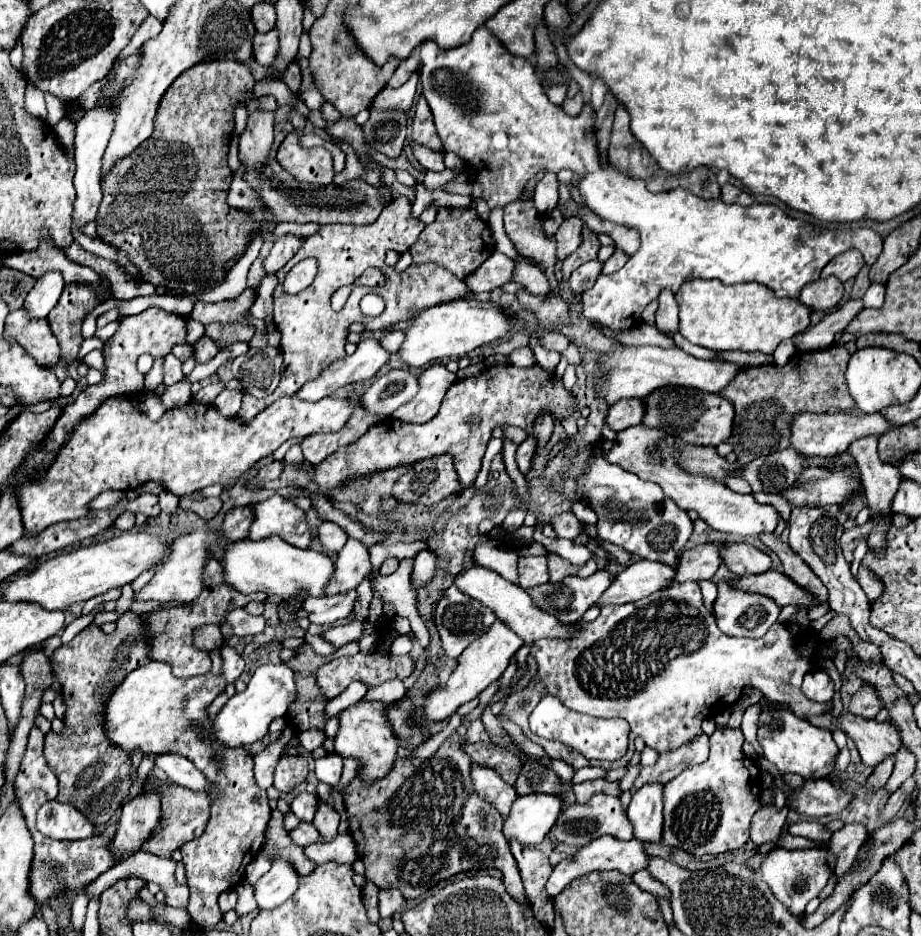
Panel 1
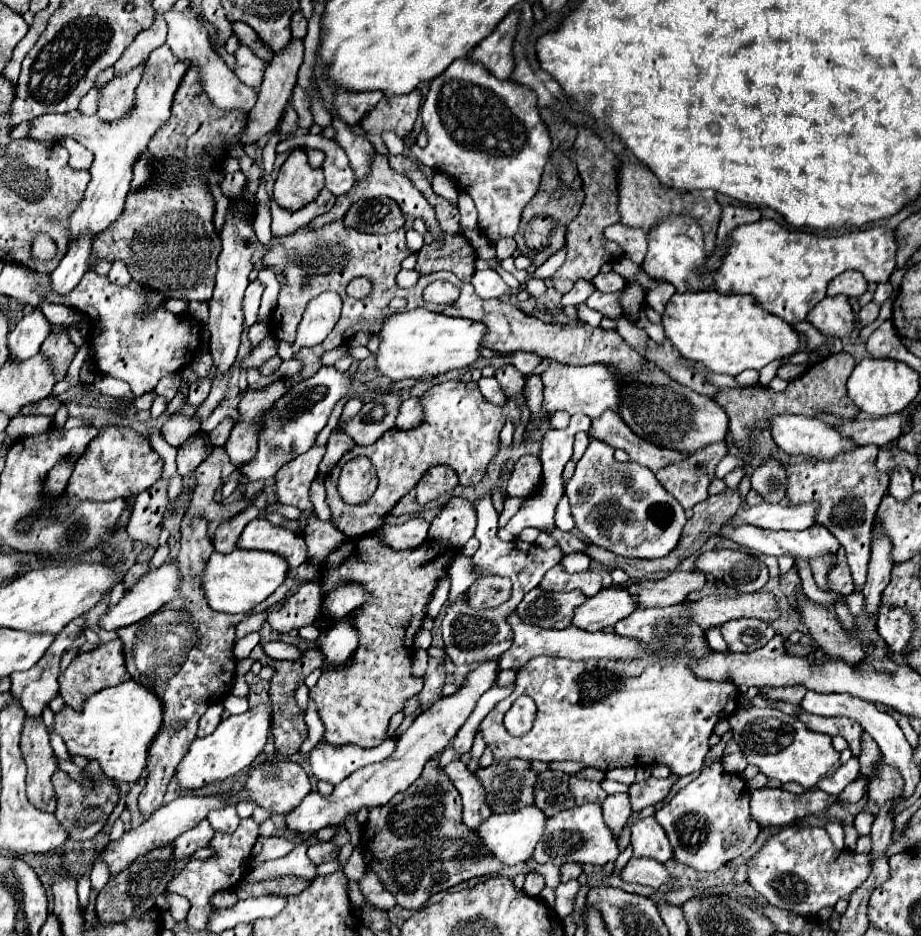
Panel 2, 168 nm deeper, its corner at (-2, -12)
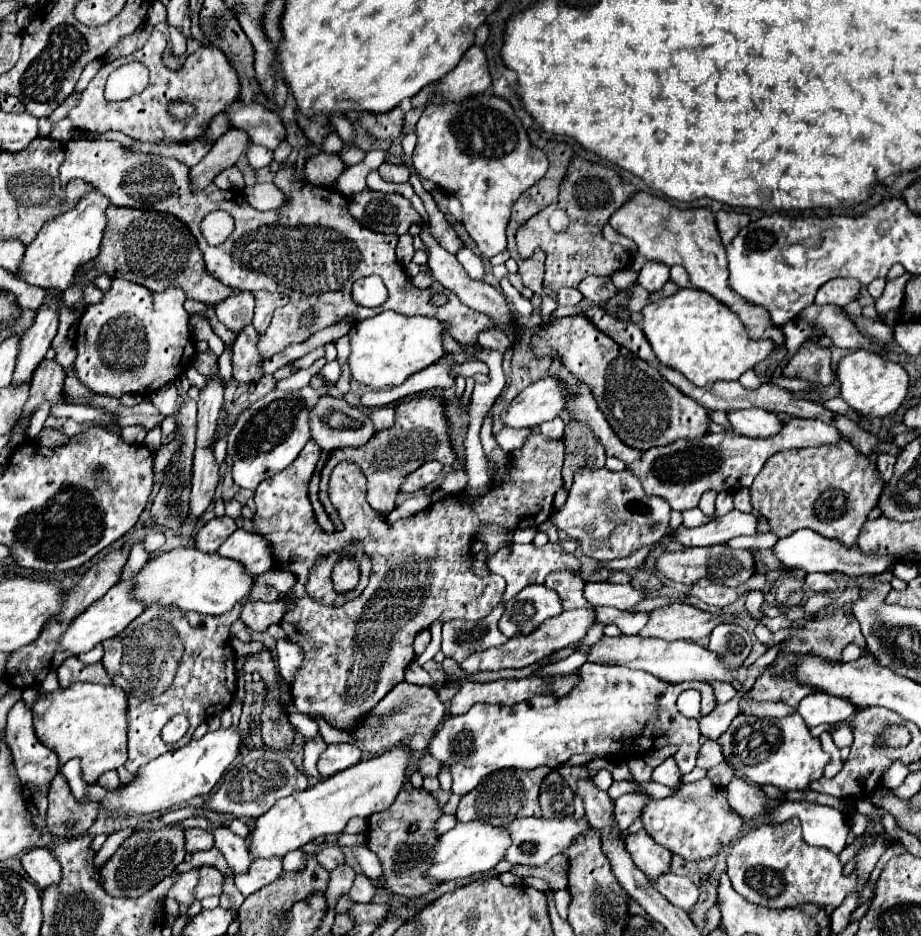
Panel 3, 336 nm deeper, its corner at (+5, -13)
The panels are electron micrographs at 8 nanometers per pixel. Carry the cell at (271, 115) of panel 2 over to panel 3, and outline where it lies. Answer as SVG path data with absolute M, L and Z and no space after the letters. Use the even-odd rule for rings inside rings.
M230 128L218 142L214 142L212 150L190 170L194 190L204 190L222 170L232 168L248 146L248 134L240 128Z

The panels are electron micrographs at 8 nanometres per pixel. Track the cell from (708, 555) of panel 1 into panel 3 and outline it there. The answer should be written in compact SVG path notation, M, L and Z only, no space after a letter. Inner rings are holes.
M586 582L584 584L584 598L592 606L614 606L618 610L628 610L636 606L642 598L642 590L634 590L630 584L610 584L610 582Z

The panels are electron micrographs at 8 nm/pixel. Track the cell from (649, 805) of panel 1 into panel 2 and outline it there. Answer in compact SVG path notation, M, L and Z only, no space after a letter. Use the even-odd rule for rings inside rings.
M653 815L639 819L631 827L631 845L635 857L651 857L659 863L665 863L673 857L667 835Z

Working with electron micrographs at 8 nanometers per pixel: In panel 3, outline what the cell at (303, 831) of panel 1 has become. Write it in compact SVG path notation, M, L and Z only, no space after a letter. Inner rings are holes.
M338 846L322 848L316 856L318 856L318 862L320 862L326 870L334 870L334 868L338 868L340 864L344 864L344 852L342 852Z

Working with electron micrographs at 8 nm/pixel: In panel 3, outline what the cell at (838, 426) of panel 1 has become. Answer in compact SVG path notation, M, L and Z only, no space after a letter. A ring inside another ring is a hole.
M762 408L730 410L726 412L726 418L732 430L742 436L766 438L766 436L774 436L782 428L782 422L772 412L766 412Z

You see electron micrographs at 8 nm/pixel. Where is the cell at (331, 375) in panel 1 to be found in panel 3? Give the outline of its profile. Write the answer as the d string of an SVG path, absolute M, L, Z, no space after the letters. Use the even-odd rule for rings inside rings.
M304 386L300 390L274 390L246 408L228 434L228 454L232 458L232 476L240 488L256 490L258 484L290 466L304 444L310 440L308 410L318 402L318 390Z

